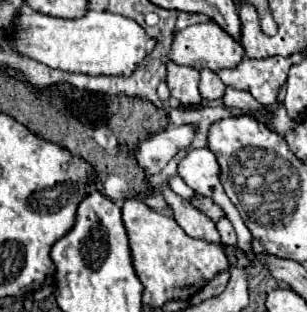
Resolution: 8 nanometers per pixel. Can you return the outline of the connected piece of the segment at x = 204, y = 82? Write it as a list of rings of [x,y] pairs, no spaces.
[[[209,69],[201,71],[199,89],[201,89],[203,99],[207,99],[207,101],[217,101],[217,99],[221,99],[221,95],[225,95],[225,83],[217,77],[217,73],[213,73]]]

